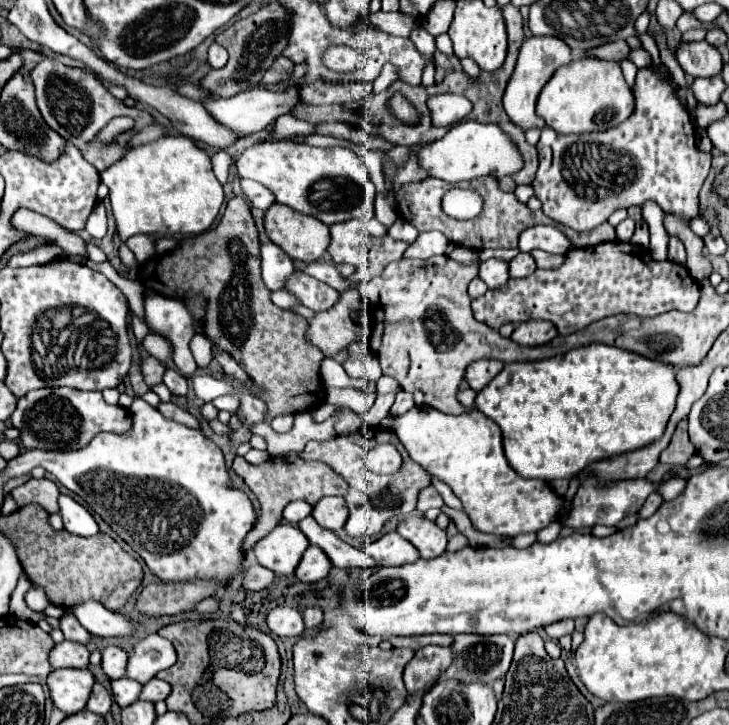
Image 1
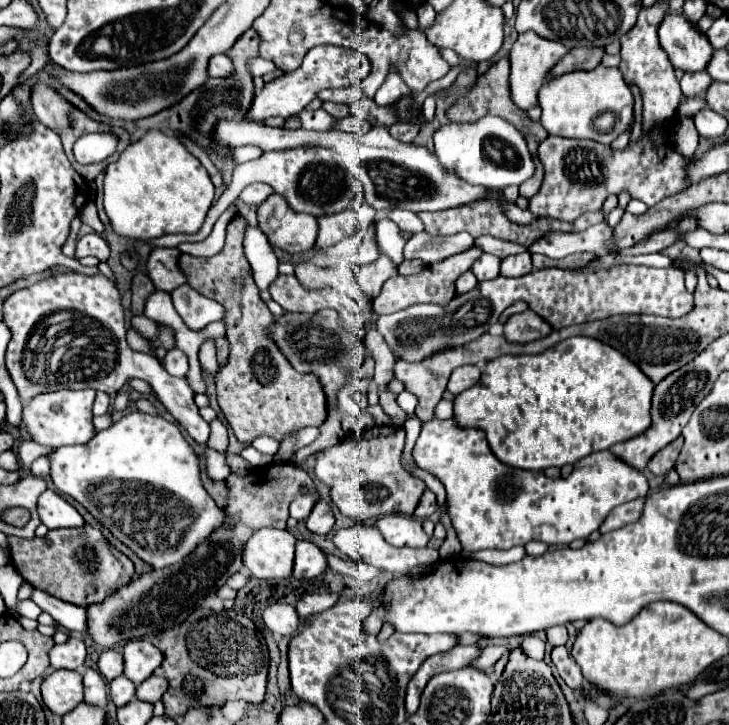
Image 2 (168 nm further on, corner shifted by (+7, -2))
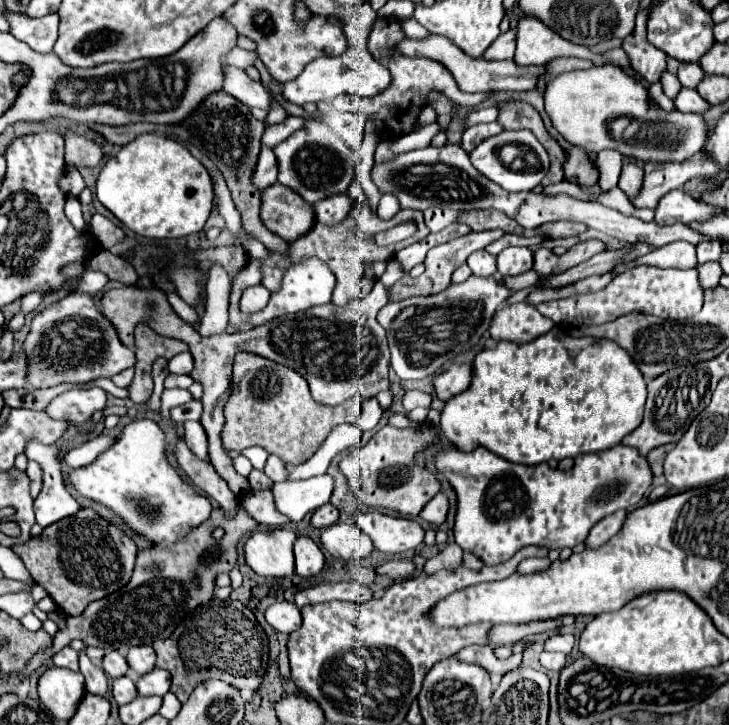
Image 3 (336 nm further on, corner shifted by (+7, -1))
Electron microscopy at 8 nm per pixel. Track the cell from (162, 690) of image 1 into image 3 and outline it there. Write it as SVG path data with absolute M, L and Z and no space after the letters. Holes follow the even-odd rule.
M151 670L149 674L137 678L139 696L165 696L171 686L171 674L167 670Z

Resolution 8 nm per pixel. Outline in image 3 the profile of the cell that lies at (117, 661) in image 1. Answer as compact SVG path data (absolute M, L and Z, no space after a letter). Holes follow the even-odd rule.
M111 650L103 656L103 670L107 676L111 678L119 678L119 676L125 676L129 674L129 666L127 666L127 660L117 652L117 650Z

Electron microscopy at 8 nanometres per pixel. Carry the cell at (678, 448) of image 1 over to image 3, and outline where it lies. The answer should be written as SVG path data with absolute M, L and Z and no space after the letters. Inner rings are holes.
M667 444L667 446L655 448L655 450L651 450L651 452L647 454L647 462L649 462L651 472L653 472L655 476L661 476L661 474L663 474L663 462L665 462L665 456L667 456L667 452L669 452L673 446L675 446L675 444Z

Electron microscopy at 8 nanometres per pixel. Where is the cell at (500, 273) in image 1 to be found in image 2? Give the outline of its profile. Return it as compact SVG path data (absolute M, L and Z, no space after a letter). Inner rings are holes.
M483 253L471 267L471 271L475 273L475 277L479 281L485 281L485 279L495 279L499 275L499 263L501 259L495 257L495 255L489 255L489 253Z

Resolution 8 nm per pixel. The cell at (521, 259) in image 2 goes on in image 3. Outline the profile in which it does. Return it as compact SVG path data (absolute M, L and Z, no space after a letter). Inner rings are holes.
M505 248L497 256L497 272L501 276L517 276L533 268L533 252L529 248Z

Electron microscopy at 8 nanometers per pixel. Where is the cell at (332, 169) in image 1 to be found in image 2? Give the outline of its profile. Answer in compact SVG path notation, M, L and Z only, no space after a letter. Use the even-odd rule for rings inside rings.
M299 147L299 149L289 149L289 151L287 149L267 151L255 161L235 165L233 181L217 203L221 203L221 207L229 207L243 187L257 183L257 181L271 185L275 193L283 195L295 211L309 213L315 217L339 213L347 207L353 207L353 199L361 193L359 179L347 171L337 151L327 149L327 147Z

